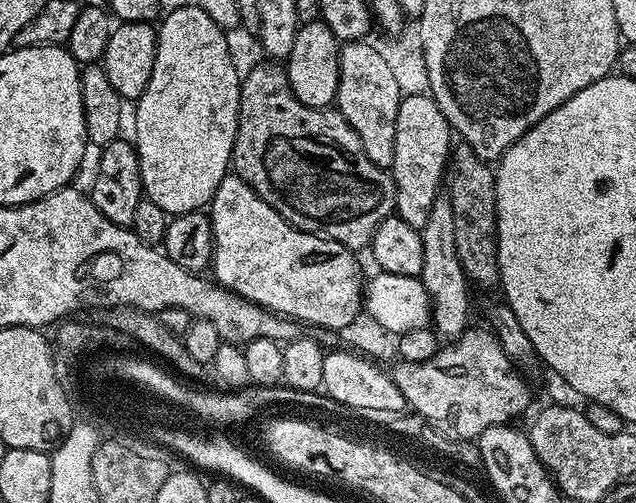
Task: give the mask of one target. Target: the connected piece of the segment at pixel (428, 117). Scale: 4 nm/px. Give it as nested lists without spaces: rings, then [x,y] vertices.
[[[406,95],[399,106],[399,118],[395,122],[395,158],[391,175],[396,192],[395,212],[407,226],[419,230],[427,222],[431,202],[438,195],[439,180],[447,166],[451,148],[451,129],[445,115],[439,110],[432,95]]]

